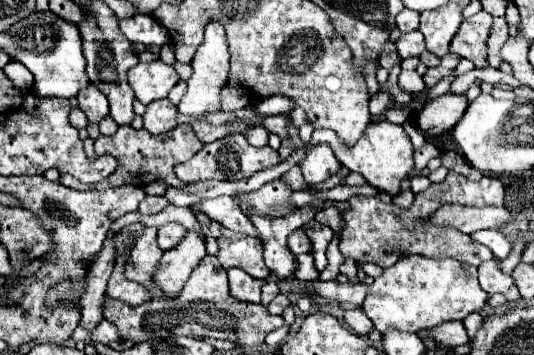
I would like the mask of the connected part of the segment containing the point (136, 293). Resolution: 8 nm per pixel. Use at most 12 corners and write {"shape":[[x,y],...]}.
{"shape":[[119,255],[109,279],[107,295],[141,305],[151,295],[143,285],[123,283],[123,261]]}

